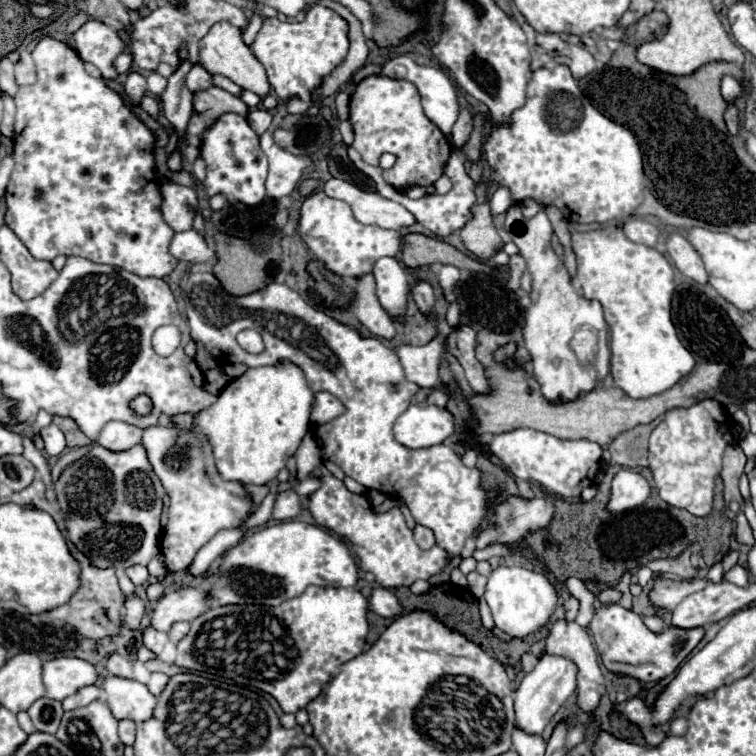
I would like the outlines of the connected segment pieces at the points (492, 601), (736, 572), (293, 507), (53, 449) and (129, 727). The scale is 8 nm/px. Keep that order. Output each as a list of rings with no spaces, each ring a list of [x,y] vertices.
[[[500,566],[488,576],[484,598],[490,606],[494,624],[510,636],[524,638],[548,622],[550,614],[556,608],[558,594],[554,584],[544,574],[520,566]]]
[[[734,566],[730,572],[724,574],[724,578],[736,586],[746,586],[748,584],[748,570],[744,570],[742,566]]]
[[[286,490],[286,492],[278,492],[276,502],[274,502],[274,510],[272,510],[272,518],[274,520],[294,520],[300,514],[300,498],[294,490]]]
[[[50,424],[46,428],[40,430],[42,438],[44,438],[44,444],[46,444],[46,454],[48,456],[58,456],[64,448],[66,448],[66,440],[64,440],[64,434],[60,432],[60,428],[56,424]]]
[[[122,720],[120,722],[120,740],[126,746],[132,746],[134,738],[136,738],[136,724],[132,720]]]

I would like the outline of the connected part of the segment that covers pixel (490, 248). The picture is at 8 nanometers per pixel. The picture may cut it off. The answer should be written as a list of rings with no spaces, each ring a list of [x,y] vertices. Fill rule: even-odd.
[[[488,202],[474,204],[470,212],[472,218],[460,228],[460,238],[474,256],[478,256],[480,260],[488,260],[496,250],[502,248],[502,240],[492,222],[490,206]]]

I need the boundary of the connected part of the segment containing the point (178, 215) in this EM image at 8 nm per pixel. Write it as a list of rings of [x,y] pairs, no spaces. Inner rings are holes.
[[[174,182],[160,184],[162,196],[162,218],[174,232],[192,228],[192,208],[198,206],[194,188],[186,188]]]

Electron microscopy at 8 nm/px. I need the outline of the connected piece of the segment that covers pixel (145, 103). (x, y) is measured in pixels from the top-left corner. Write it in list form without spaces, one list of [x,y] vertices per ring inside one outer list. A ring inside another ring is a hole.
[[[146,94],[142,100],[140,100],[140,104],[138,104],[144,112],[148,112],[150,116],[158,116],[158,112],[160,112],[160,104],[158,104],[158,100],[152,96],[152,94]]]

